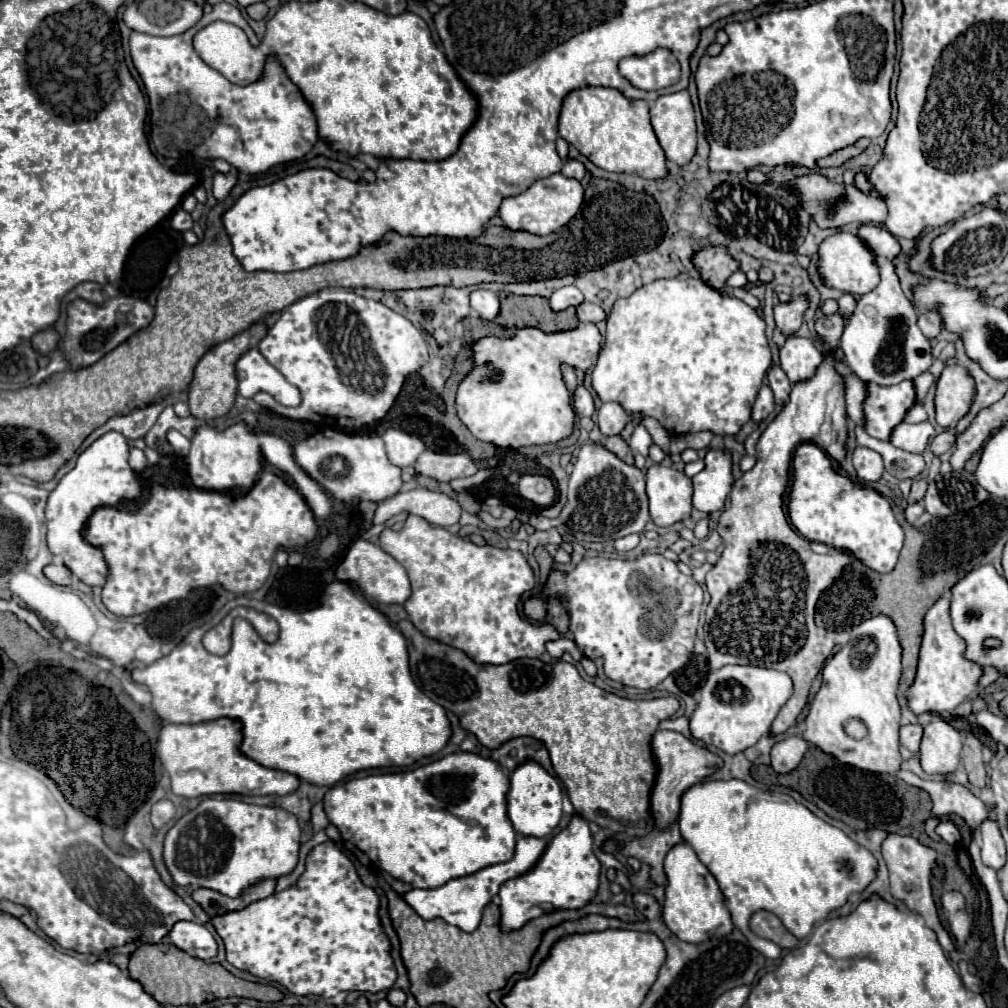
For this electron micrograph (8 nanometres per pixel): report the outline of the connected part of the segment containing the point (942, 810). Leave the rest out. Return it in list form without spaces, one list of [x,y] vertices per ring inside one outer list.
[[[906,770],[897,771],[897,777],[903,778],[909,785],[921,787],[931,795],[933,811],[931,815],[941,819],[945,815],[959,815],[975,831],[987,819],[987,807],[981,799],[971,795],[971,791],[957,783],[947,781],[924,781],[914,773]]]

